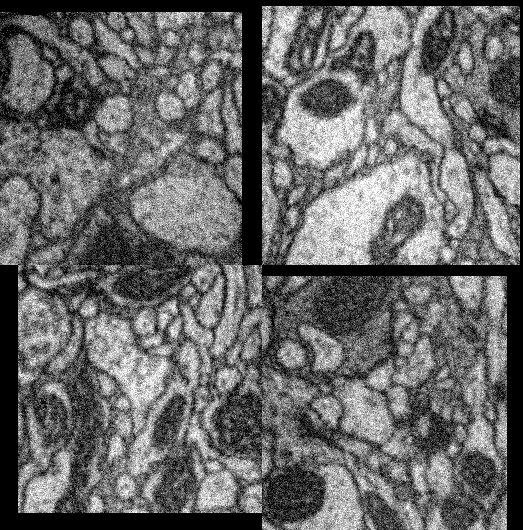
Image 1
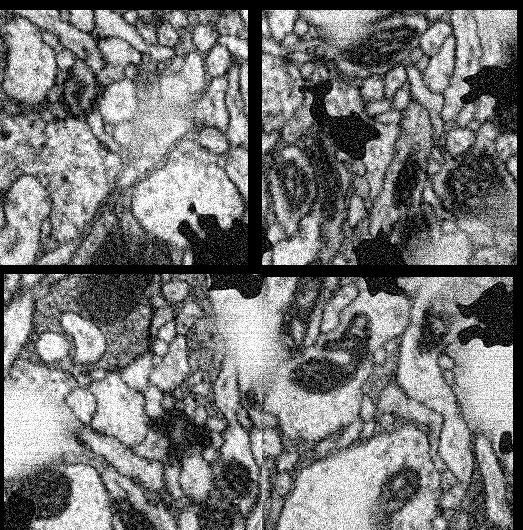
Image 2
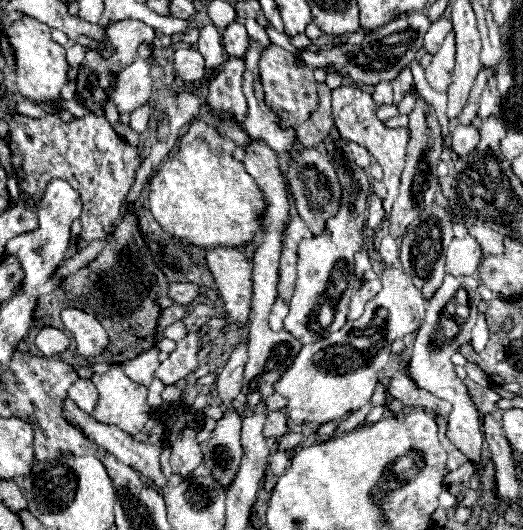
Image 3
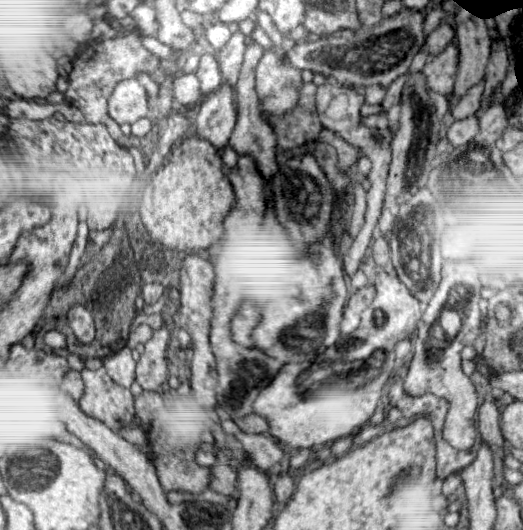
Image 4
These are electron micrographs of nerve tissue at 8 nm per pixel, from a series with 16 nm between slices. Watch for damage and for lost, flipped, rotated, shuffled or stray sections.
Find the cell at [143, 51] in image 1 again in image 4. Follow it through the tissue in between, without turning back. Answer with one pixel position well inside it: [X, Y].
[145, 14]

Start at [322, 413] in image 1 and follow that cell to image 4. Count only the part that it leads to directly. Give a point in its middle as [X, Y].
[73, 382]

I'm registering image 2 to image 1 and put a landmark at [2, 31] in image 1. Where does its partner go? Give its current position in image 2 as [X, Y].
[2, 16]

